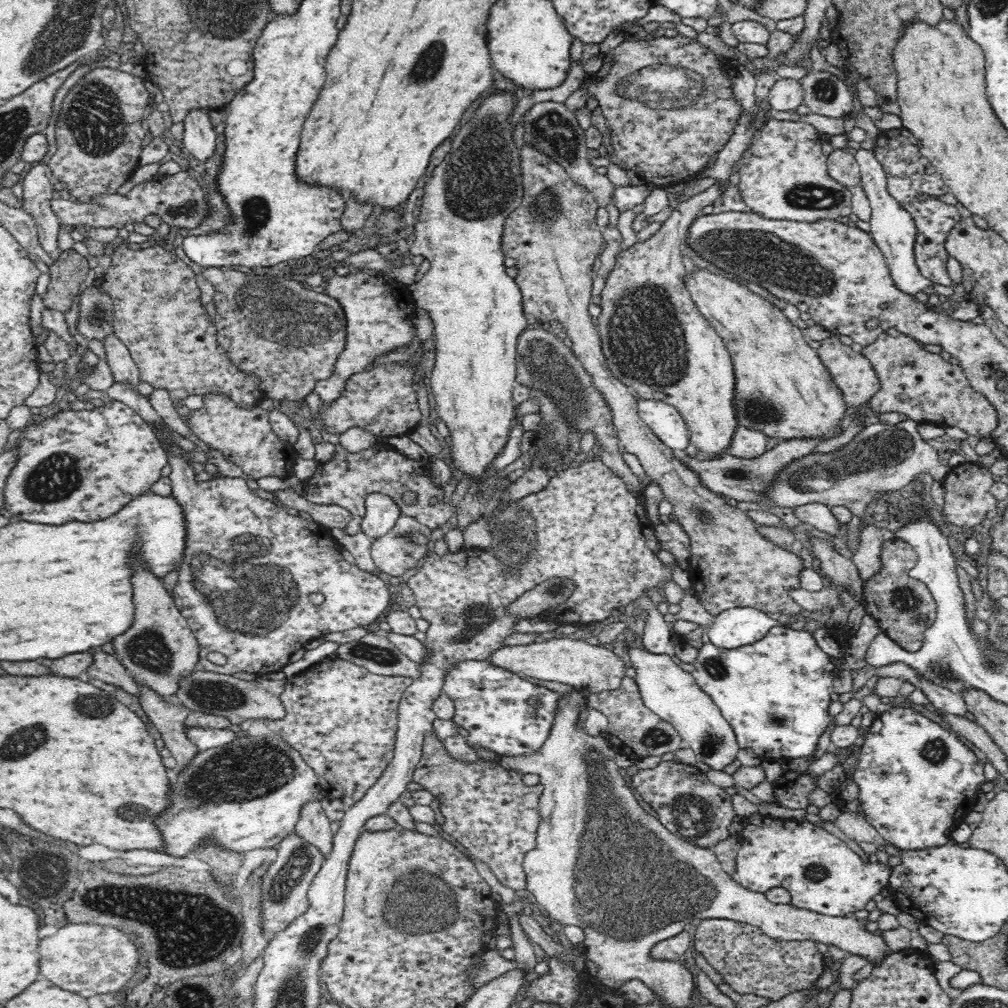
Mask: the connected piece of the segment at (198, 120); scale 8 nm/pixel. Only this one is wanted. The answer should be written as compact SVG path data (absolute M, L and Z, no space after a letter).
M192 108L182 120L183 141L179 149L192 153L198 160L208 160L216 152L216 134L208 110L204 108Z

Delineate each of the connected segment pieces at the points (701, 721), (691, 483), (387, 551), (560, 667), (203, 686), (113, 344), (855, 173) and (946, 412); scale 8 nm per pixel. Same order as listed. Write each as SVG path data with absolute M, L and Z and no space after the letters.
M643 646L628 648L630 664L636 675L633 677L638 685L643 704L662 720L668 722L680 734L683 745L692 748L697 762L704 762L712 770L722 771L725 766L737 760L740 745L737 743L736 734L732 726L724 719L720 708L714 703L711 696L700 689L692 673L683 670L680 665L674 663L669 654L656 654L646 650Z
M525 142L520 148L521 173L523 176L523 199L519 207L512 212L504 224L504 236L502 237L502 249L507 258L516 260L518 276L515 280L520 288L523 309L533 322L535 320L548 321L563 326L568 338L572 340L571 350L580 360L580 363L592 377L594 386L604 395L611 413L613 425L619 444L625 452L634 454L642 465L644 473L652 482L662 489L664 500L672 504L674 518L680 523L689 542L689 578L698 600L708 613L716 616L723 610L732 607L752 607L766 612L778 612L786 614L793 619L801 606L788 595L788 590L800 588L800 572L804 570L802 559L780 548L777 544L764 538L755 523L744 513L744 506L736 507L718 498L716 493L702 484L698 474L680 459L680 455L669 449L653 432L644 424L637 411L637 400L632 391L618 378L608 367L596 318L589 313L590 299L595 274L592 271L596 255L601 255L605 248L603 243L604 228L596 224L596 211L599 204L593 197L592 192L580 183L574 182L563 166L560 166L553 158L544 154L533 144Z
M400 515L394 528L384 536L373 539L371 555L378 571L400 576L410 568L418 567L430 551L432 529L414 517Z
M564 635L540 642L520 646L506 645L494 650L487 659L492 665L524 674L538 680L554 680L570 684L578 692L602 693L617 690L624 678L626 666L620 656L610 649L586 643L583 638L572 640Z
M196 668L188 676L176 680L179 690L172 699L191 712L202 712L224 716L230 723L241 725L248 719L282 719L285 716L284 706L279 700L285 690L285 680L279 676L260 676L256 681L244 681L234 675L206 672Z
M114 334L114 335L108 335L103 341L104 341L104 344L103 344L103 345L104 345L104 350L106 351L106 361L107 361L107 363L108 363L109 367L110 367L110 370L112 371L112 377L114 377L114 383L126 383L126 385L130 385L130 387L132 387L132 389L134 389L134 391L136 391L136 393L138 393L138 395L142 395L142 397L144 397L144 399L148 399L148 402L149 402L149 396L150 396L150 394L149 394L149 395L143 395L143 394L141 394L141 393L138 391L137 385L138 385L138 383L141 381L141 380L140 380L141 372L139 371L139 368L137 367L137 364L134 363L134 360L131 358L131 355L129 354L129 351L126 349L126 346L123 346L123 345L122 345L122 342L120 342L120 339L118 339L118 337L116 337L115 334Z
M836 148L827 156L829 175L844 187L860 184L860 169L853 151Z
M888 329L874 342L862 349L861 354L868 358L880 379L881 389L867 402L866 408L860 408L864 414L889 415L900 413L905 418L917 423L929 423L939 427L954 426L970 436L990 437L998 424L997 410L993 404L970 386L968 377L957 363L943 360L939 354L926 352L921 344L896 329Z

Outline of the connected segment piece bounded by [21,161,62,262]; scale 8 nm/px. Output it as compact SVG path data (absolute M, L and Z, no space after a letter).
M41 161L29 164L22 174L24 212L30 214L37 227L39 242L49 258L55 262L61 254L58 245L60 220L50 207L52 200L52 184L46 176L46 163Z

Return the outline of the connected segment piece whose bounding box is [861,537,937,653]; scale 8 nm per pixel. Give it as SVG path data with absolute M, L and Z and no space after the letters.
M896 537L884 541L881 559L882 570L863 584L861 604L882 633L911 653L922 646L922 634L928 626L932 626L933 619L936 618L937 604L926 583L909 575L909 570L917 563L916 551L912 545Z

